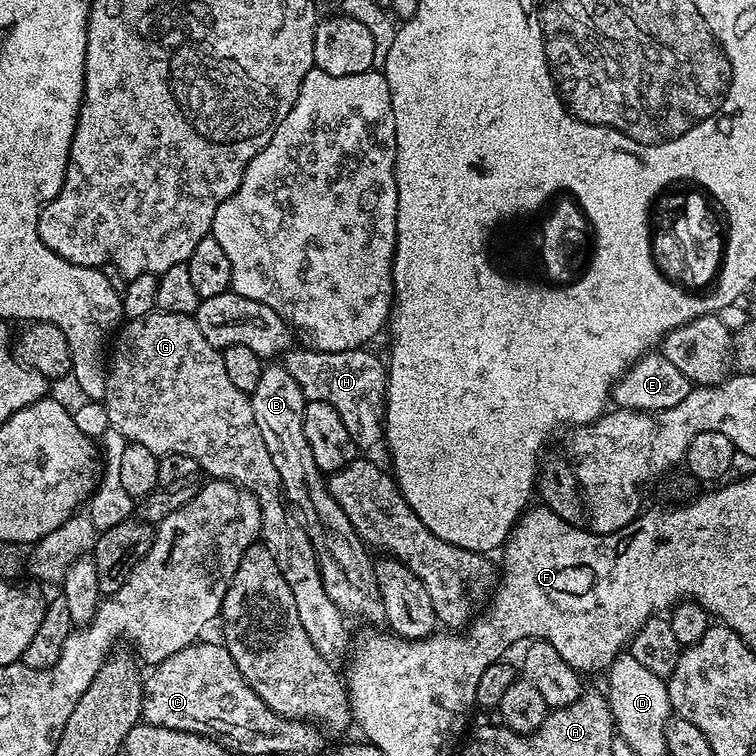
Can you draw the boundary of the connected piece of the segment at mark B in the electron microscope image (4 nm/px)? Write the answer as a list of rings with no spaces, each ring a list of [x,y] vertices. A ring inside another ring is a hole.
[[[282,364],[267,365],[262,369],[258,385],[250,393],[250,399],[255,424],[278,469],[285,500],[299,514],[313,544],[327,597],[346,614],[358,614],[366,620],[383,623],[385,608],[377,586],[375,561],[368,556],[367,545],[354,530],[345,512],[328,494],[325,475],[307,445],[303,429],[307,400],[301,387]]]

